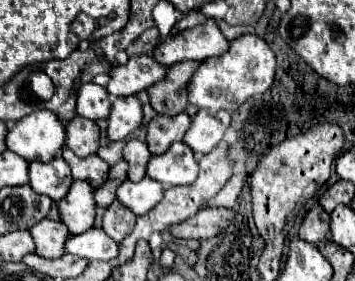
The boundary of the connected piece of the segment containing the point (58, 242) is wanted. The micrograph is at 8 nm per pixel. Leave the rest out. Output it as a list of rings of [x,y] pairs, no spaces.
[[[45,219],[29,229],[33,233],[35,245],[37,245],[37,255],[55,259],[65,255],[65,241],[69,239],[69,229],[63,221],[53,221]]]

